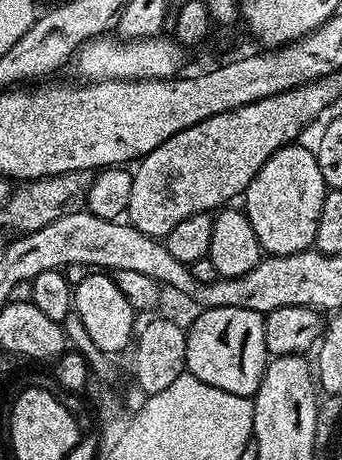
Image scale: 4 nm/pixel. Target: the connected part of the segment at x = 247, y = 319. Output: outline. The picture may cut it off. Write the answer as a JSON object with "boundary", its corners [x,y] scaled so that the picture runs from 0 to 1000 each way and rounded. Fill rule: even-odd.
{"boundary":[[[713,667],[591,672],[544,728],[550,811],[643,850],[740,865],[778,811],[784,770],[772,746],[769,683]]]}

